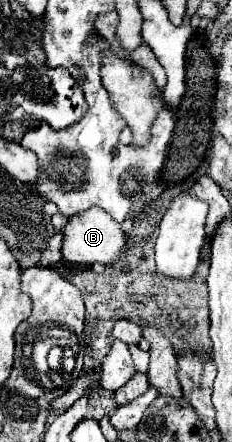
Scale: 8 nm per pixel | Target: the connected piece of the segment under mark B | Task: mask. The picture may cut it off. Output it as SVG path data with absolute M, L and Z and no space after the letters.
M87 209L75 217L69 217L69 221L61 229L63 233L63 245L61 255L69 263L103 263L103 265L115 265L125 249L125 231L113 217L109 217L103 209Z

